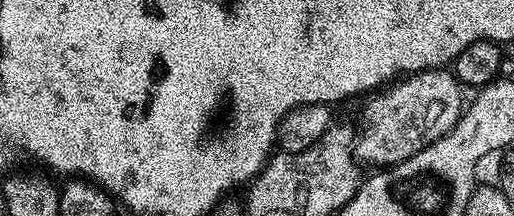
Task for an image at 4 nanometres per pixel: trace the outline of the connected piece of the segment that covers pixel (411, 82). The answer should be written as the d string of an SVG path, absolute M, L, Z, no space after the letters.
M446 68L412 73L386 91L376 92L364 107L363 126L359 125L355 134L355 159L367 167L390 167L417 155L417 151L444 137L459 122L465 108L462 92L454 72Z

